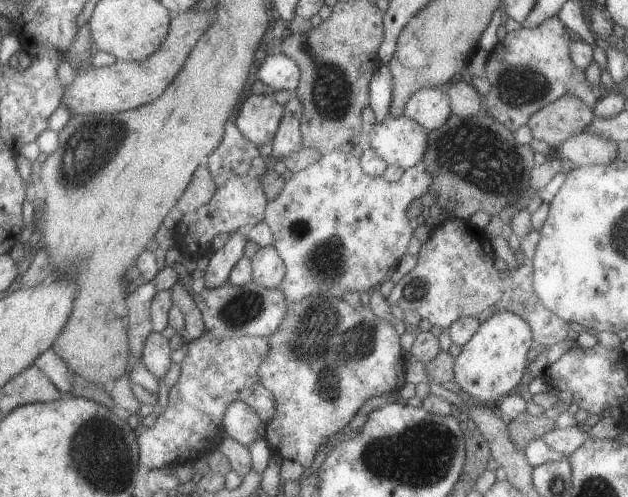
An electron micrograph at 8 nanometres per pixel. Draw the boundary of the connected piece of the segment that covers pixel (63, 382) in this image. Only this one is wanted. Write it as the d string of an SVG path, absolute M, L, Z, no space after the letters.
M51 348L43 351L36 359L33 359L33 368L44 372L54 387L63 395L70 393L72 378L75 373L60 359Z

